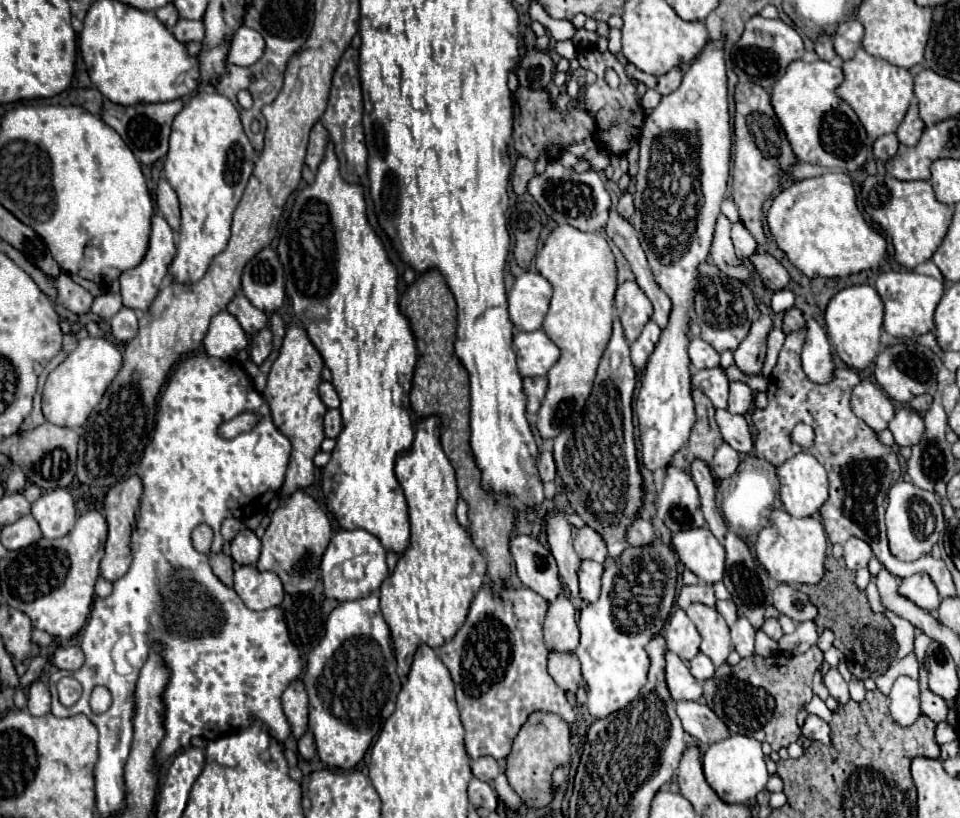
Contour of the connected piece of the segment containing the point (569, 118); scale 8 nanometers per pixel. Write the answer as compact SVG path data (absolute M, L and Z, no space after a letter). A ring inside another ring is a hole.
M519 87L513 93L513 103L515 103L515 111L513 111L513 141L515 141L515 149L521 157L527 157L529 161L537 161L541 155L547 155L549 161L557 159L559 153L571 145L571 143L581 143L585 141L591 133L595 133L595 123L593 119L579 109L573 109L567 115L561 115L553 109L549 93L545 89L527 89L527 87Z

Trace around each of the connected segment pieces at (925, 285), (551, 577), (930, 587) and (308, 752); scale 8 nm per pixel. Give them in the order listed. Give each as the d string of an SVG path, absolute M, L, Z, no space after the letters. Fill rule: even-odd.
M885 271L877 277L875 283L877 293L883 299L885 305L885 319L883 319L883 329L891 337L907 337L907 339L917 339L919 335L925 335L935 329L933 323L933 313L935 307L943 295L943 283L929 277L921 275L915 271Z
M527 535L511 539L511 555L515 559L517 575L521 583L539 593L547 603L555 601L563 593L563 585L557 573L557 563L547 547Z
M915 573L911 577L905 577L903 583L899 585L899 593L927 611L935 611L941 603L935 583L931 581L931 577L927 573Z
M307 731L303 737L299 737L299 755L303 759L311 759L315 755L315 741L313 741L311 731Z

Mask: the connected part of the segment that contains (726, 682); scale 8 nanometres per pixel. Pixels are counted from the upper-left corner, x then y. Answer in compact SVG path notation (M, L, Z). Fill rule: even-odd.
M815 645L803 655L777 653L769 659L751 655L739 665L721 665L717 673L703 683L703 697L711 711L731 729L731 733L747 735L757 741L767 741L773 751L789 747L797 741L801 729L797 725L799 711L811 701L813 675L823 663L823 653Z

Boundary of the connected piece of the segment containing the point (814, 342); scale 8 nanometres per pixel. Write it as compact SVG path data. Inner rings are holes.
M815 319L807 321L805 327L807 327L807 339L805 339L805 347L801 353L803 371L809 381L823 385L831 381L831 377L835 377L831 345L829 345L825 329Z

